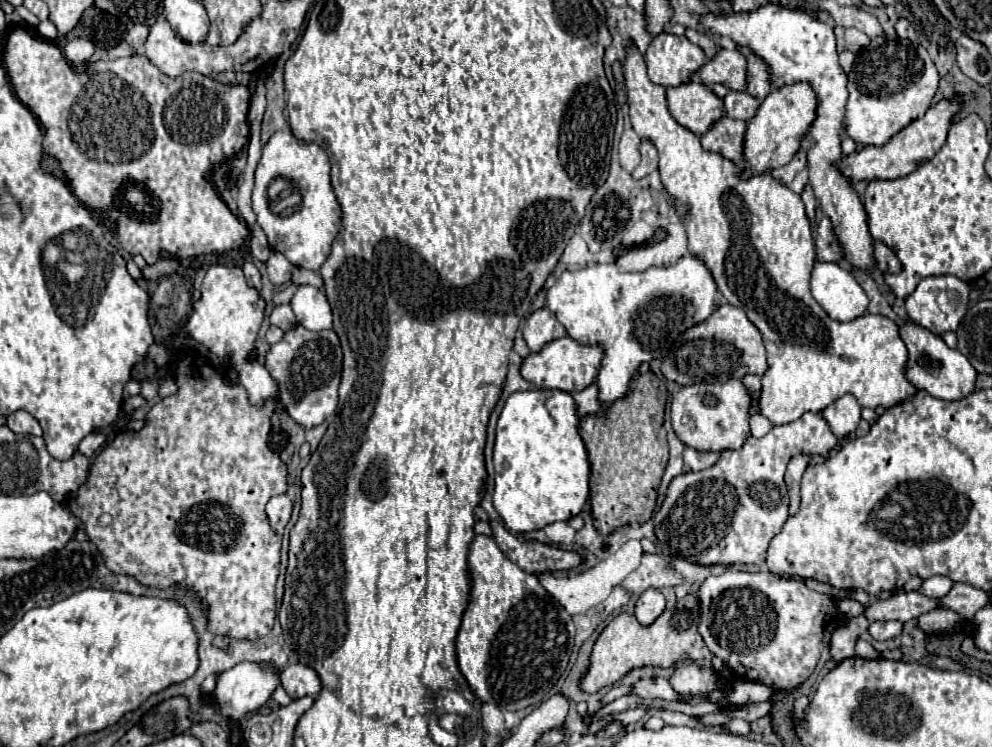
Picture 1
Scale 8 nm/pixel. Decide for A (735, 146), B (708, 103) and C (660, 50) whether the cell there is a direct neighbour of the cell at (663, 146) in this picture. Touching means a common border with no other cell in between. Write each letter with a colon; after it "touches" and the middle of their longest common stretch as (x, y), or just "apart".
A: touches (718, 153)
B: touches (674, 118)
C: touches (648, 76)

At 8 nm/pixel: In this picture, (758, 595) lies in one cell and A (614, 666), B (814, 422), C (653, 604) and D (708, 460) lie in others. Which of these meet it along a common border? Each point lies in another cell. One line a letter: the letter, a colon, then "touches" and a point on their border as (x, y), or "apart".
A: touches (698, 626)
B: touches (736, 567)
C: apart
D: apart

